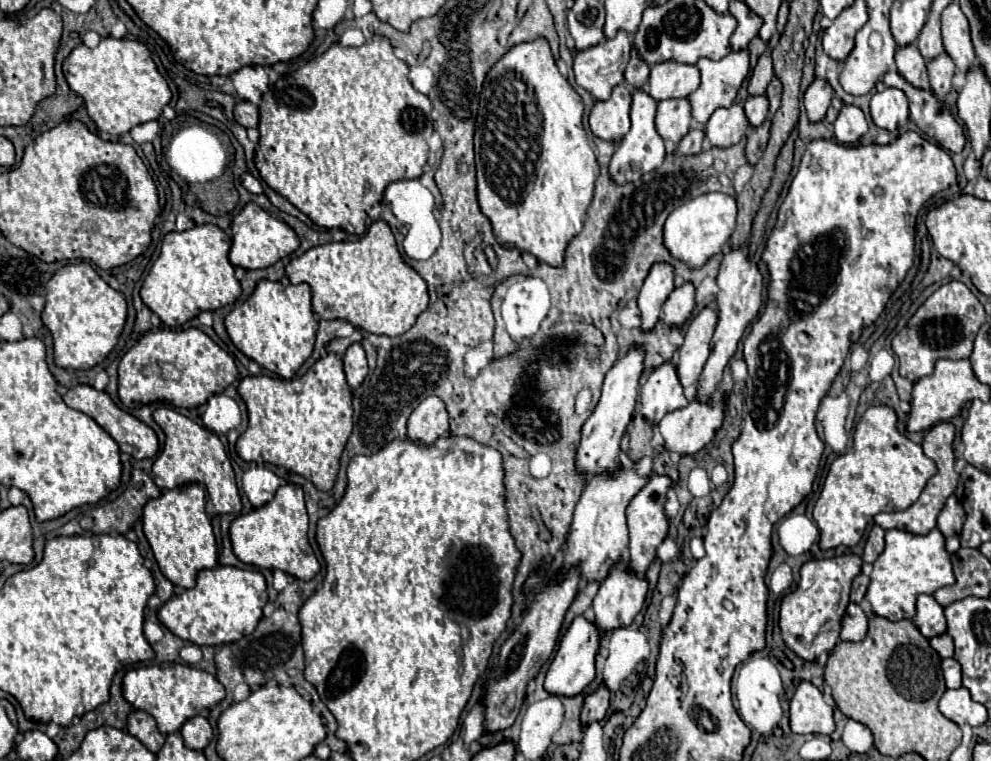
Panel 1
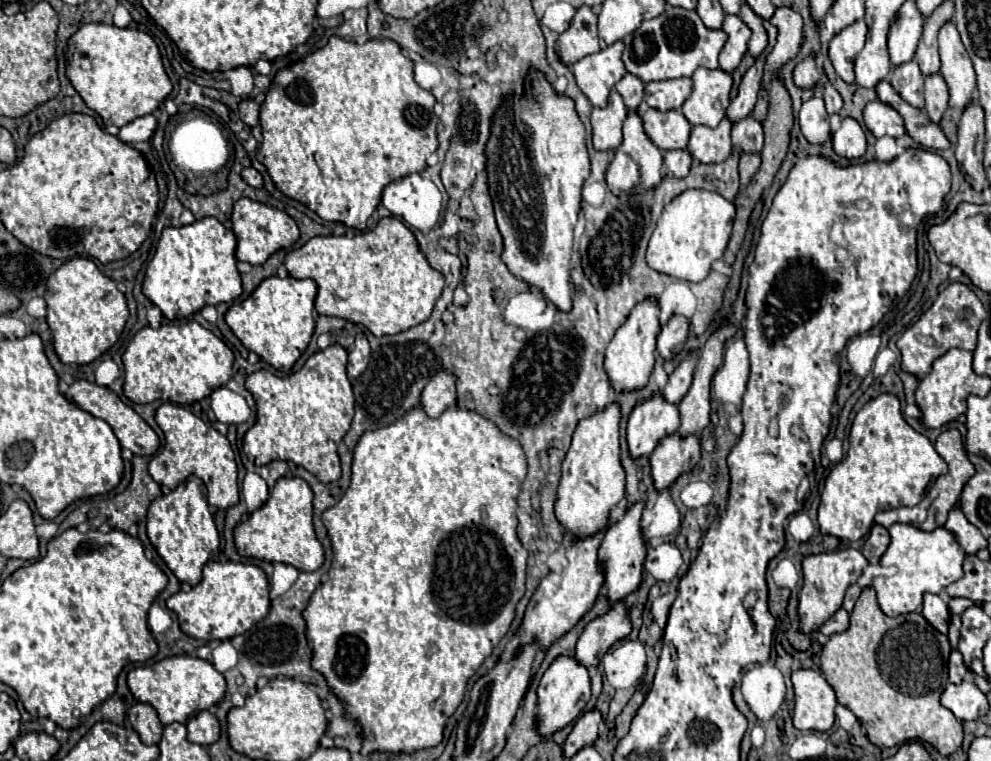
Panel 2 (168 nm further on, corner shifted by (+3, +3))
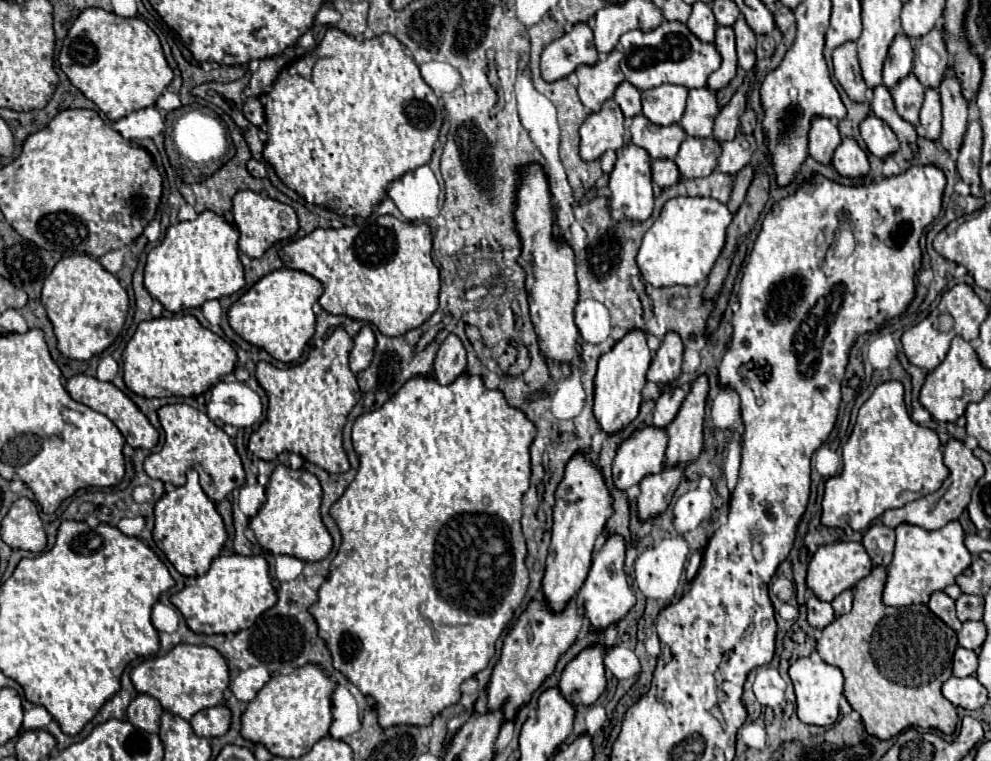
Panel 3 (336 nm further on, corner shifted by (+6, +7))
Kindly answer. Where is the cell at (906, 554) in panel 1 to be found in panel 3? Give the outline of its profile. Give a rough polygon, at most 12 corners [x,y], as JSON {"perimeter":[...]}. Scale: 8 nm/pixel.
{"perimeter":[[957,520],[895,528],[885,606],[925,604],[971,564]]}

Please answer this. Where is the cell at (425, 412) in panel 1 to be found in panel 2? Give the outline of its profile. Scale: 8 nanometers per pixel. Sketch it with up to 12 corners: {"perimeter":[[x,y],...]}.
{"perimeter":[[436,374],[422,392],[430,418],[456,402],[456,376]]}

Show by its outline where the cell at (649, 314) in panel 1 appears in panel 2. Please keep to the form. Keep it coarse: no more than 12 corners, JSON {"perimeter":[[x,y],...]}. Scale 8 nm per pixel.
{"perimeter":[[656,300],[616,330],[604,370],[616,392],[648,384],[660,332]]}

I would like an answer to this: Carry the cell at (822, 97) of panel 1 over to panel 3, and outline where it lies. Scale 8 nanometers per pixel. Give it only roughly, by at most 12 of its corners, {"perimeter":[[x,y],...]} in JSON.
{"perimeter":[[813,116],[809,154],[829,164],[837,144],[837,126],[825,116]]}

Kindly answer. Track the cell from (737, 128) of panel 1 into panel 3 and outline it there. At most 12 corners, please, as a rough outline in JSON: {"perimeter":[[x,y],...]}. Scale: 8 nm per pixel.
{"perimeter":[[687,136],[675,158],[681,178],[709,176],[721,142]]}

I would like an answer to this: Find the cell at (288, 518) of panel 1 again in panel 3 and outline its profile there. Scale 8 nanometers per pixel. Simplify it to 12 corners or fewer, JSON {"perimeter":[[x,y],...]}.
{"perimeter":[[277,466],[249,520],[275,556],[323,560],[319,480]]}

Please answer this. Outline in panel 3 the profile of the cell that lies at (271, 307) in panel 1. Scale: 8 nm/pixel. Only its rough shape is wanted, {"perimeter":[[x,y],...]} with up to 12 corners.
{"perimeter":[[281,268],[227,312],[229,326],[279,362],[315,332],[317,278]]}

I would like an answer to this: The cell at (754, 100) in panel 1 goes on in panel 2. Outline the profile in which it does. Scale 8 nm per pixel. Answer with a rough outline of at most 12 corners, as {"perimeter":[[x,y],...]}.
{"perimeter":[[752,116],[732,126],[734,154],[756,154],[762,124]]}

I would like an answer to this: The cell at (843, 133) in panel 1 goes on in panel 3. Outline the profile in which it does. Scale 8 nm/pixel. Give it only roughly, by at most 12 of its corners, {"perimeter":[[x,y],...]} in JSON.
{"perimeter":[[853,136],[833,154],[833,168],[847,178],[869,172],[865,150]]}

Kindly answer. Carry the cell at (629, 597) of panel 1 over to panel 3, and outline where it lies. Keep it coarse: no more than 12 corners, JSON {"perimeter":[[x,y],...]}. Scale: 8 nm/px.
{"perimeter":[[605,646],[583,648],[563,670],[561,694],[593,704],[605,690]]}

